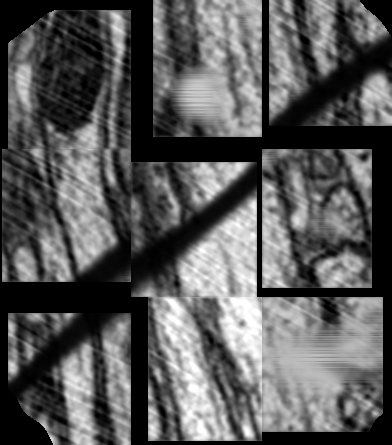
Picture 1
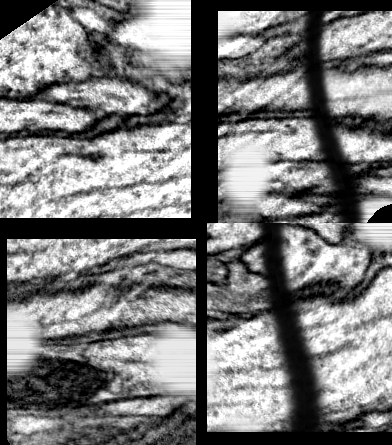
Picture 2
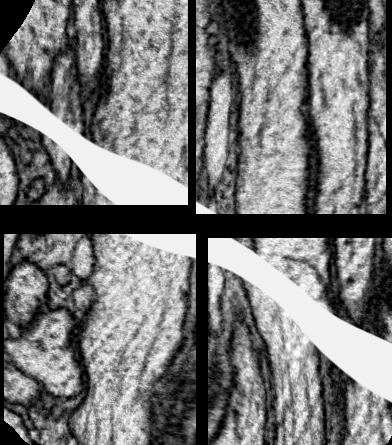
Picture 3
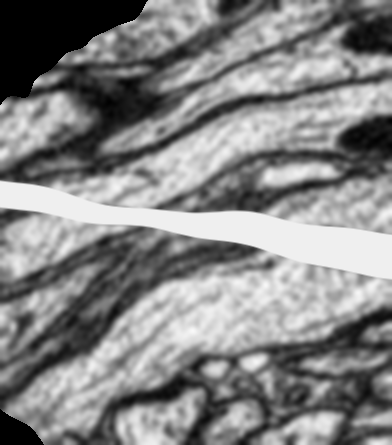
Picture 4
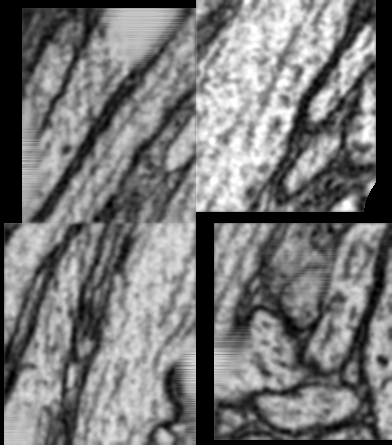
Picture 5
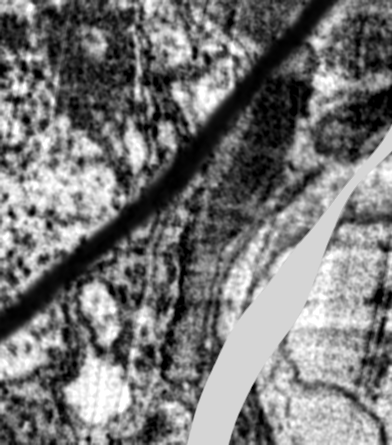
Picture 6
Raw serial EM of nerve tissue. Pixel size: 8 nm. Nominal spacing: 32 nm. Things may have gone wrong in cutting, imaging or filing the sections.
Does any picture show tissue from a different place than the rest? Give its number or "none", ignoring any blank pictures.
6

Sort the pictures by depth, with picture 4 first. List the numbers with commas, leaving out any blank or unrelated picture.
4, 3, 5, 2, 1

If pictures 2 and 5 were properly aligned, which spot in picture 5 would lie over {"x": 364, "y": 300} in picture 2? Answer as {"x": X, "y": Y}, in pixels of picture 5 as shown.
{"x": 164, "y": 385}

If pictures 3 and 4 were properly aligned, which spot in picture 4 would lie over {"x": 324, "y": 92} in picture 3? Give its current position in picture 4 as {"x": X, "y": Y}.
{"x": 290, "y": 82}

